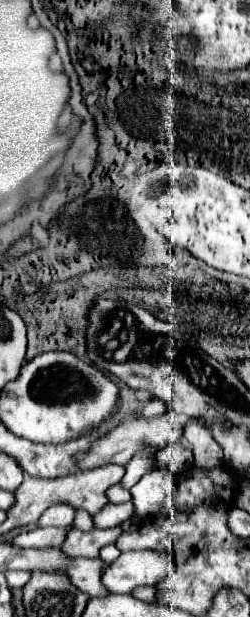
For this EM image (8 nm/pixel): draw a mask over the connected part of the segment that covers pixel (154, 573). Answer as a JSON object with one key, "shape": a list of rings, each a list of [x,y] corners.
{"shape":[[[126,552],[102,570],[102,584],[108,592],[128,594],[132,588],[146,584],[154,586],[174,570],[172,556],[160,552]]]}

